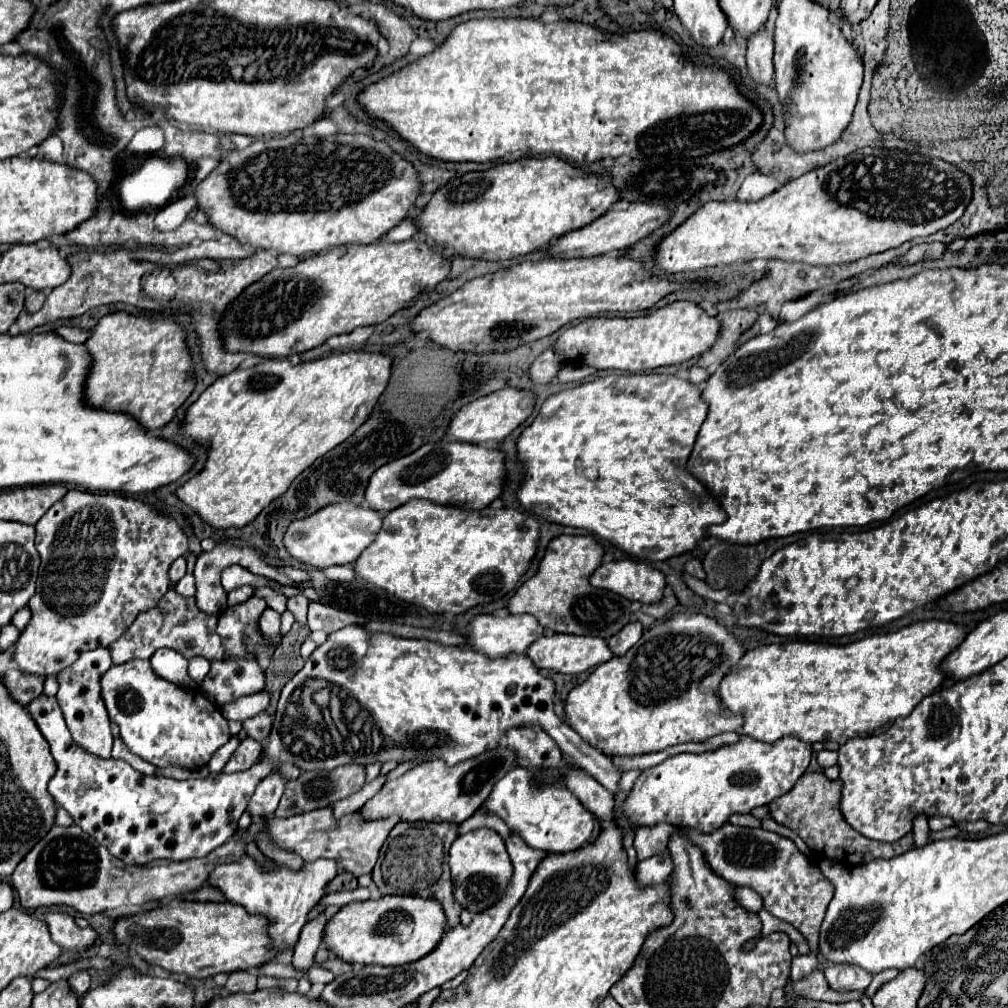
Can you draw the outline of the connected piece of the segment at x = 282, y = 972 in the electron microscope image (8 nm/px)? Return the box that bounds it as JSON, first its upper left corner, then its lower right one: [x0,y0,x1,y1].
[261,952,305,979]

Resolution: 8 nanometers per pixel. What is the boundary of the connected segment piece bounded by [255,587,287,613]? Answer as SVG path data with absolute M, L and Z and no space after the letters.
M261 587L261 589L257 589L255 593L267 599L267 607L269 607L269 609L273 609L273 611L277 611L277 613L283 613L283 611L287 609L287 607L285 607L285 601L287 601L285 595L275 593L275 591L269 589L269 587Z

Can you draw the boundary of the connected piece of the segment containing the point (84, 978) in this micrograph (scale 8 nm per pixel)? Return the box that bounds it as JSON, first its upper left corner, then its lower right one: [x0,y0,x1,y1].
[69,969,91,997]

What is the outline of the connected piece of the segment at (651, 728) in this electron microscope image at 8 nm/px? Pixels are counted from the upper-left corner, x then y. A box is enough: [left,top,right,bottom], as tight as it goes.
[565,613,745,757]

